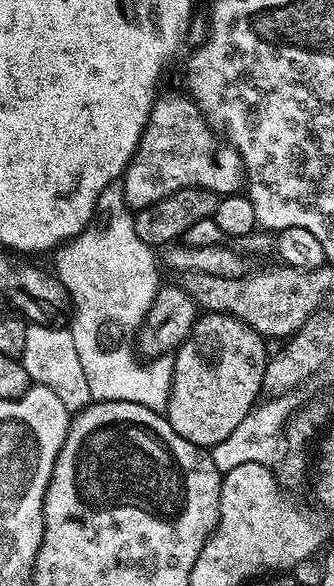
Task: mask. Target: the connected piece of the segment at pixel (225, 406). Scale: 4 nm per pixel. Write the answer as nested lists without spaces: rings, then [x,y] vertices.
[[[205,312],[198,315],[188,338],[181,343],[180,348],[176,349],[172,357],[174,360],[171,361],[173,385],[169,391],[167,418],[175,434],[187,438],[187,442],[195,446],[212,450],[216,444],[223,442],[235,430],[235,426],[238,426],[239,422],[247,416],[262,395],[262,382],[267,361],[264,344],[266,343],[263,338],[254,328],[248,328],[243,321],[231,315],[224,312]]]

